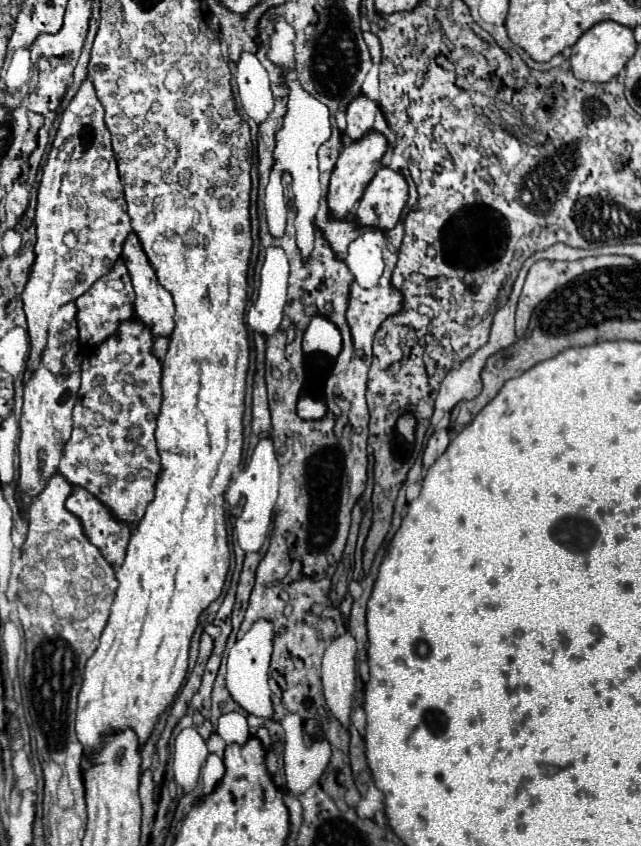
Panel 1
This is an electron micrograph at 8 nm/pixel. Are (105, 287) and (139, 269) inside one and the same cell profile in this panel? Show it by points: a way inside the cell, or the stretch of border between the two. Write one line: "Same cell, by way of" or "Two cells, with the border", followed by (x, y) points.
Two cells, with the border (121, 259), (124, 259), (126, 268), (128, 269), (133, 284), (133, 289), (135, 292), (135, 302), (133, 309), (135, 315)

